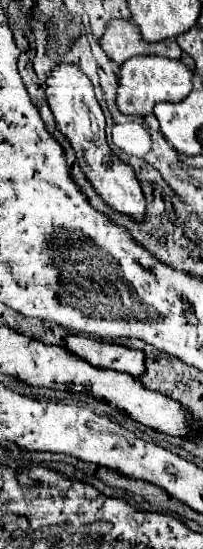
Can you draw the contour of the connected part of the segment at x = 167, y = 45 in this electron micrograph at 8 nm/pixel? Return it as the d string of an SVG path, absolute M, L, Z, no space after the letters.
M112 19L100 39L100 47L110 61L122 65L134 55L160 55L170 59L180 59L182 49L174 39L164 39L158 43L146 43L140 31L128 19Z

